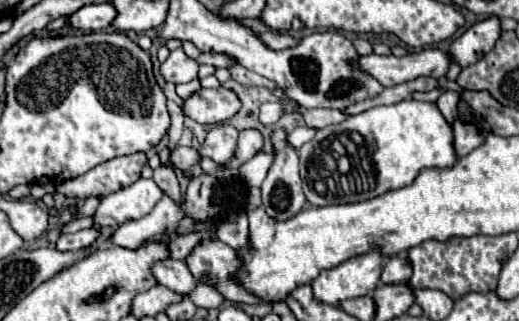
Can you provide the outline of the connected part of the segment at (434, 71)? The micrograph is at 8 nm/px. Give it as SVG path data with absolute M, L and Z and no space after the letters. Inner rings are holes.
M424 49L414 55L394 57L394 55L364 55L358 65L372 77L376 77L384 87L414 81L418 77L446 77L452 55L442 49Z

